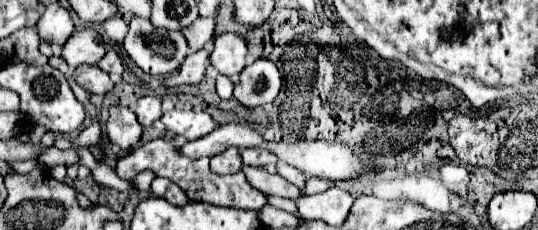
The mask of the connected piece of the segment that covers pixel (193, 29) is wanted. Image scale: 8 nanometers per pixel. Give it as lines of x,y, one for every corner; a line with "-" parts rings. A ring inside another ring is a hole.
199,17
197,23
181,29
181,33
185,35
191,51
199,51
199,49
203,49
203,45
207,41
213,39
213,35
215,35
215,19
213,17
207,17
207,19

